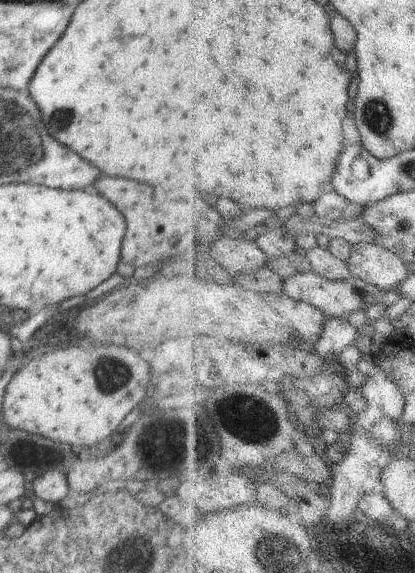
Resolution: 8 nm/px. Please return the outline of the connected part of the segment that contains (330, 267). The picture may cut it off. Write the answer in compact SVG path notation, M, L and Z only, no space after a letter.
M318 245L316 248L309 249L306 257L314 272L318 272L320 276L331 281L348 280L353 276L350 264L336 258L329 248L322 248Z

